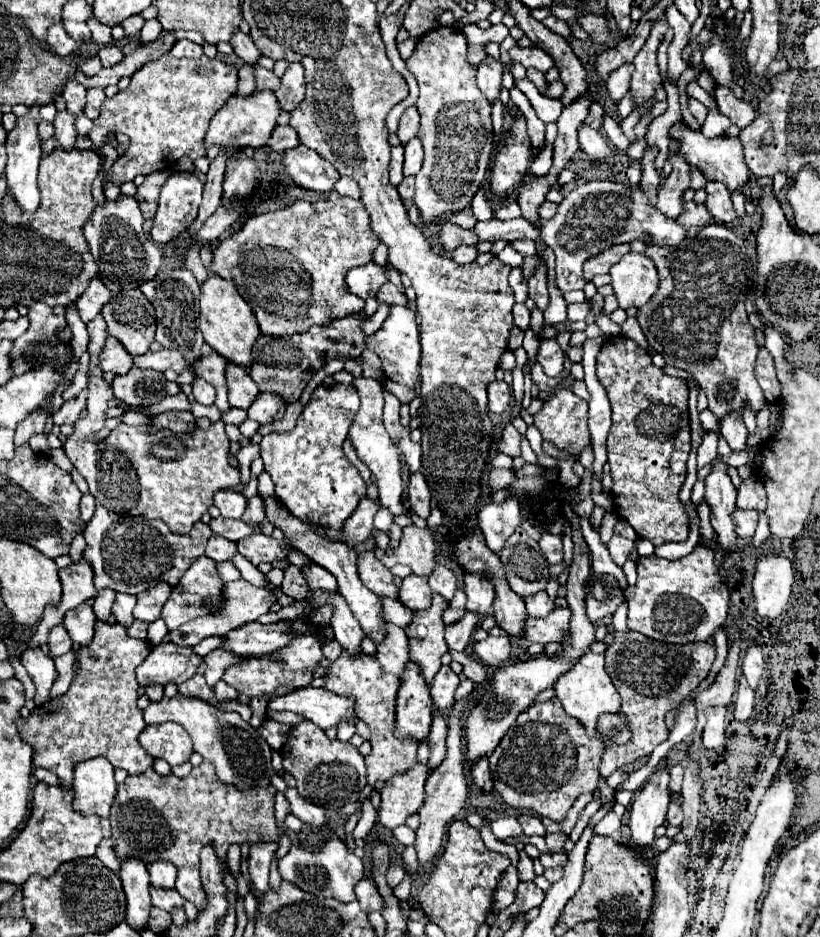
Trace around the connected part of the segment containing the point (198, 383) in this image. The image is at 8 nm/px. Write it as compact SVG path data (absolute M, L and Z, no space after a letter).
M194 380L192 386L194 386L192 394L198 404L206 404L206 406L214 404L214 388L210 384L206 384L204 380Z

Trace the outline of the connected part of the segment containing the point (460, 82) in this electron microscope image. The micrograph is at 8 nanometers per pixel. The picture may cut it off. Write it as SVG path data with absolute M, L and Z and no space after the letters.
M438 26L418 40L414 54L406 60L406 68L412 72L412 76L418 82L418 88L420 88L420 98L418 98L416 108L420 112L418 138L424 144L424 164L416 176L414 204L420 210L422 222L426 222L426 224L434 222L442 214L458 212L458 210L470 206L474 194L480 190L480 186L486 180L490 152L494 150L490 102L476 86L476 76L474 76L476 66L472 66L466 60L466 44L468 44L466 36L462 34L460 28Z

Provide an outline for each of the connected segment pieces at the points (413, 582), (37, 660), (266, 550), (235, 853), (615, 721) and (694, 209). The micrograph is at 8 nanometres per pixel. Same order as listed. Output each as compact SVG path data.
M416 574L406 576L400 586L400 600L402 600L402 604L406 604L414 612L430 608L432 590L428 586L428 578L416 576Z
M26 648L20 656L20 662L36 686L34 702L36 706L42 706L44 702L50 700L50 688L56 680L54 660L48 654L44 654L40 648Z
M254 534L238 540L238 552L246 556L254 566L262 562L274 562L274 560L286 560L286 548L290 544L278 542L264 534Z
M230 844L228 848L228 864L232 870L232 876L236 878L240 872L240 844Z
M603 714L599 718L598 726L600 734L606 736L606 734L615 728L628 727L628 722L624 722L620 714Z
M692 200L692 202L686 202L686 204L684 204L684 212L682 212L682 216L680 216L676 222L688 230L688 228L692 228L692 226L702 228L702 226L710 224L710 220L712 220L712 216L710 216L710 212L706 210L706 206L696 204L696 202Z

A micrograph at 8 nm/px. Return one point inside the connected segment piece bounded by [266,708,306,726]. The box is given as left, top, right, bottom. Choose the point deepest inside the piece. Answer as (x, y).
(290, 718)

